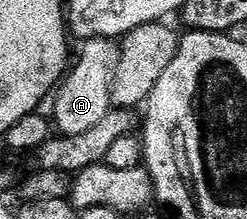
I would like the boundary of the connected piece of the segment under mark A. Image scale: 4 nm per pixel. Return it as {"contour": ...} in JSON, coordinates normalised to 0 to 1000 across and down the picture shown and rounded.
{"contour":[[[433,174],[348,178],[332,210],[320,274],[300,279],[219,443],[227,457],[206,539],[243,616],[320,616],[385,584],[457,484],[445,420],[457,406],[466,311],[478,306],[486,215]]]}

